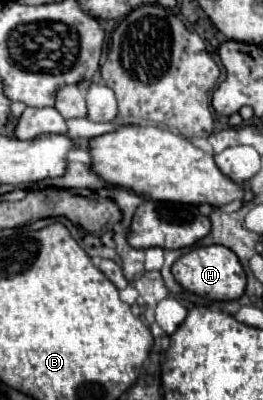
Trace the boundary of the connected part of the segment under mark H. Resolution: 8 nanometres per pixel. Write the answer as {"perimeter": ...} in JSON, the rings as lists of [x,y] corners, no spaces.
{"perimeter":[[[197,246],[191,248],[187,254],[183,254],[175,264],[173,264],[173,276],[175,280],[185,288],[191,290],[203,298],[211,300],[237,300],[245,292],[247,284],[247,274],[235,256],[225,246]]]}

